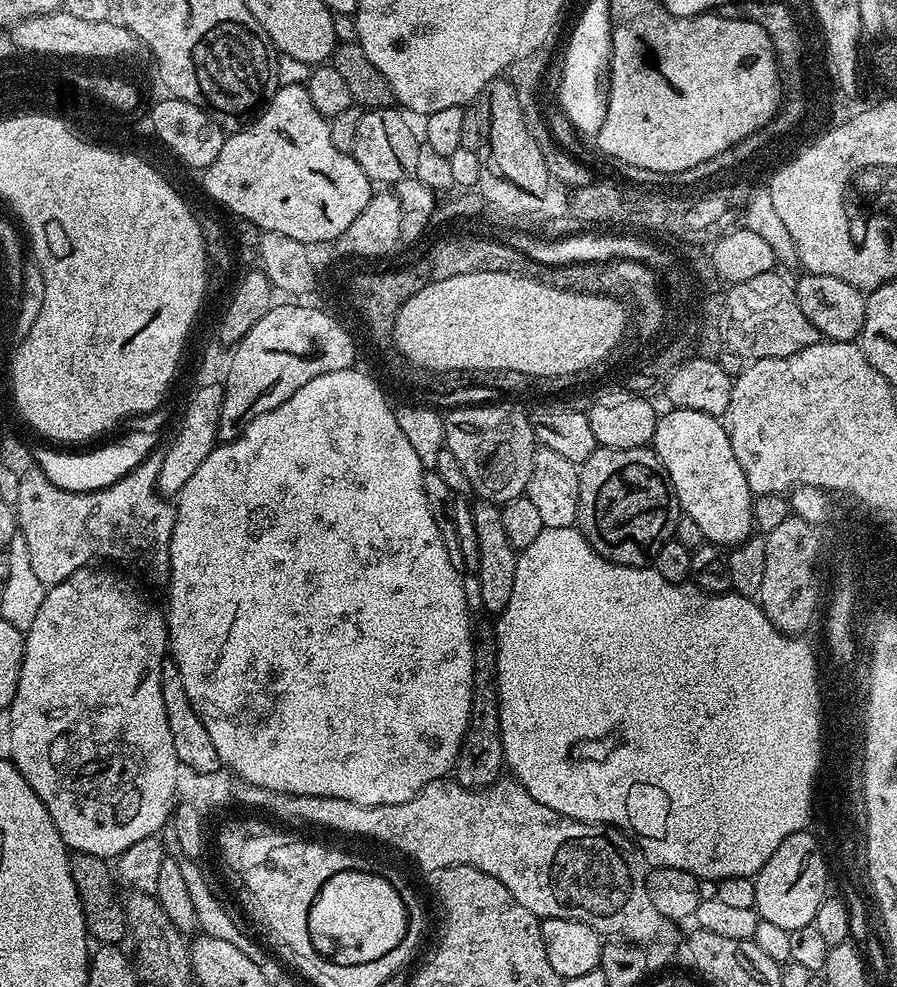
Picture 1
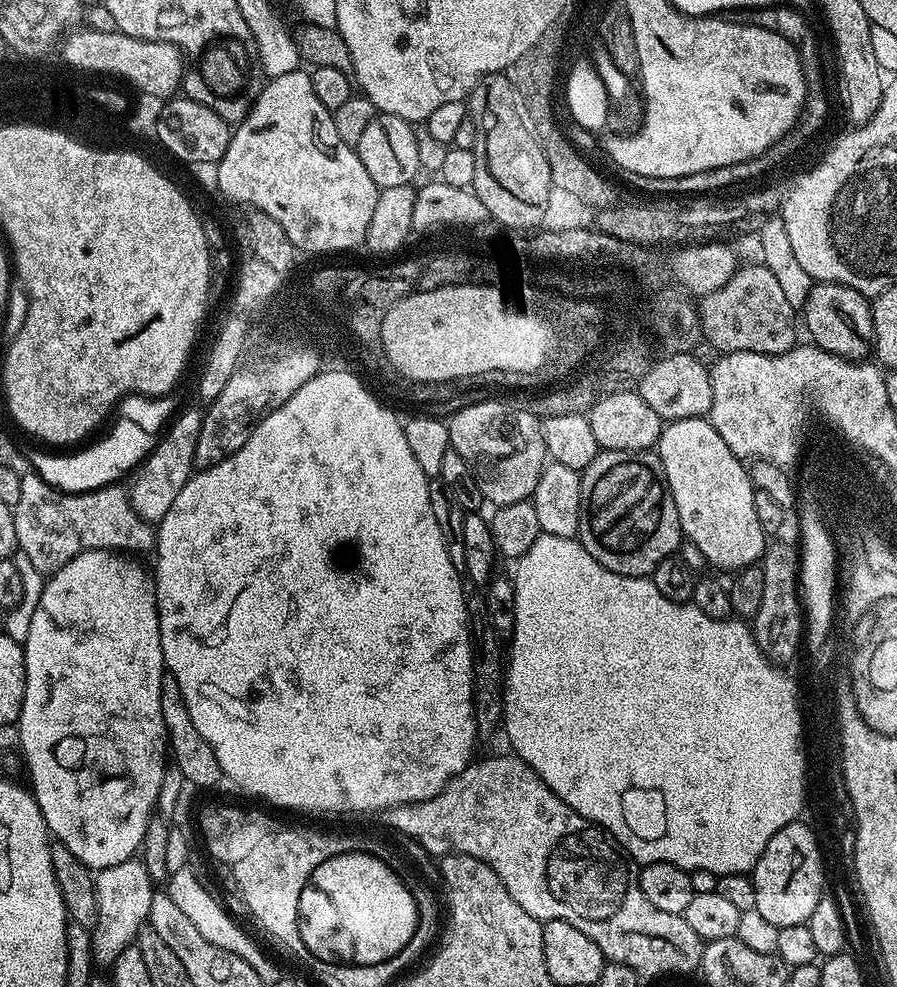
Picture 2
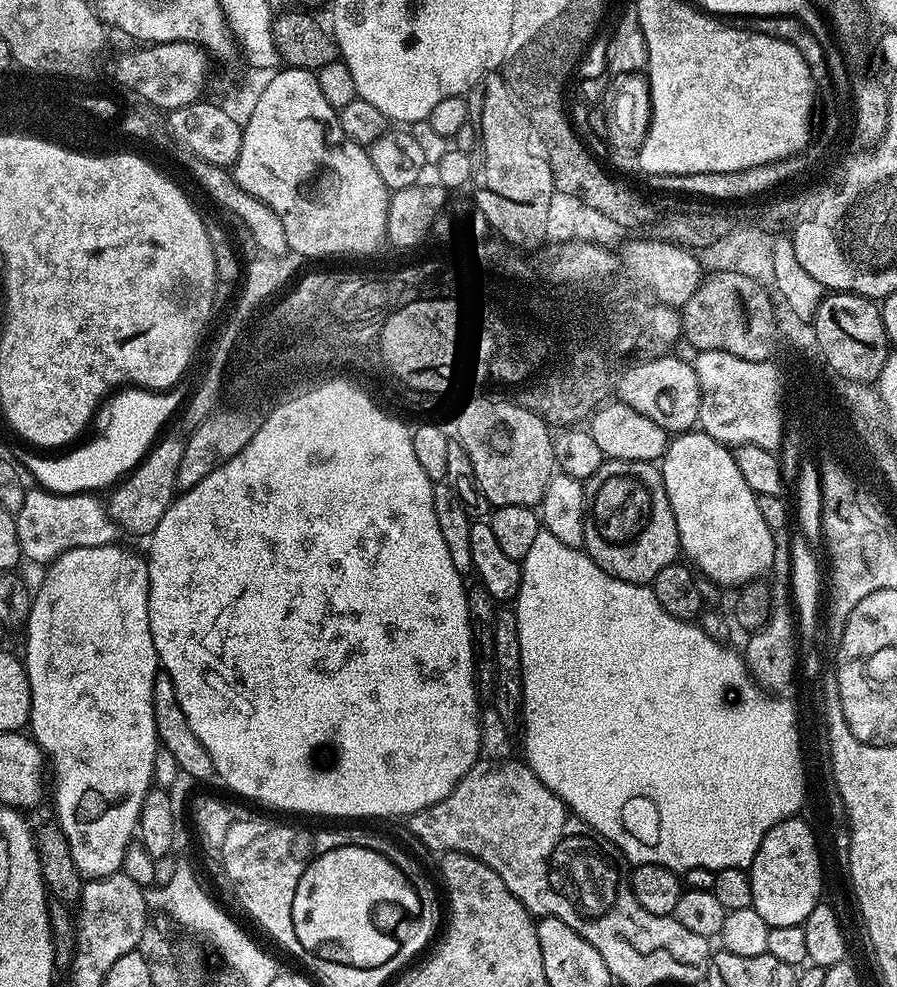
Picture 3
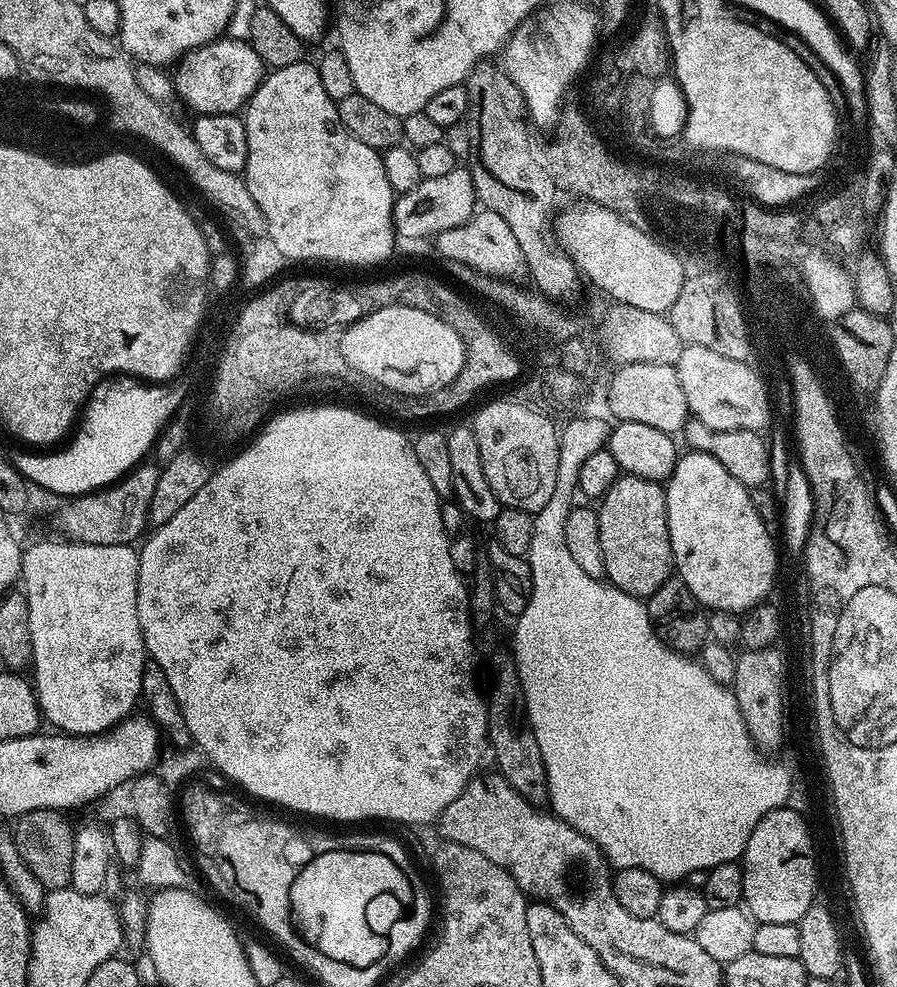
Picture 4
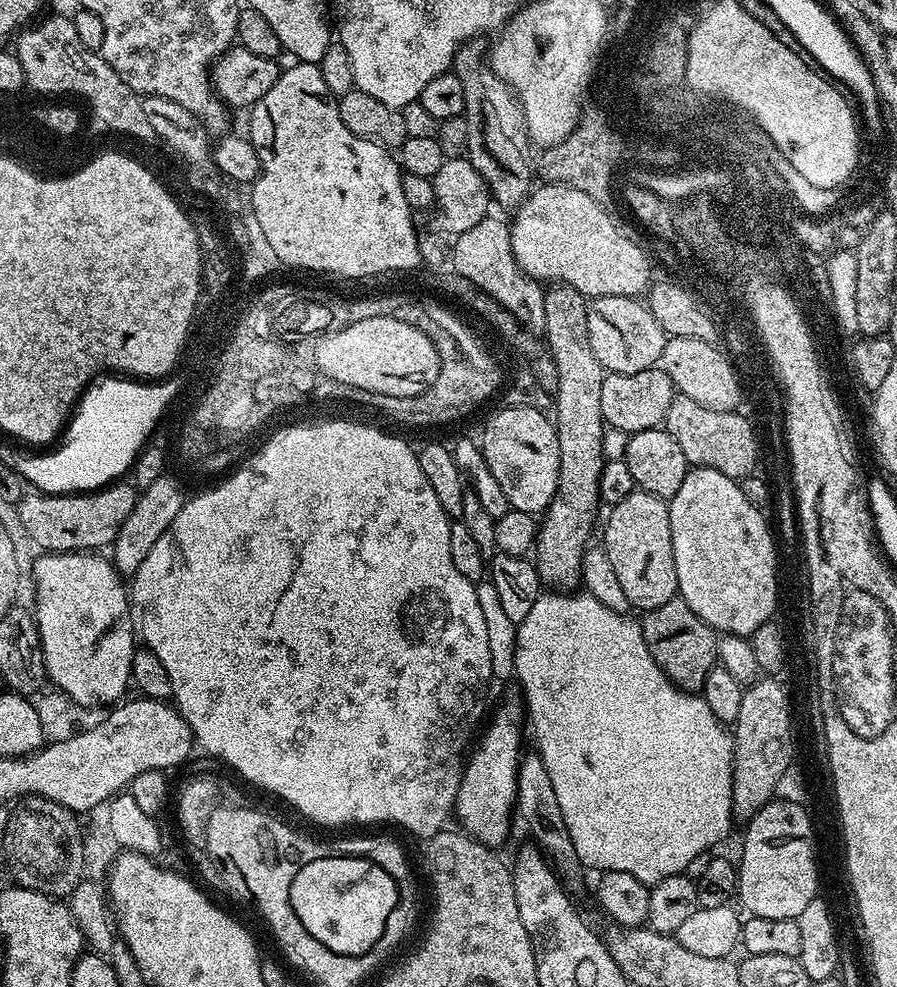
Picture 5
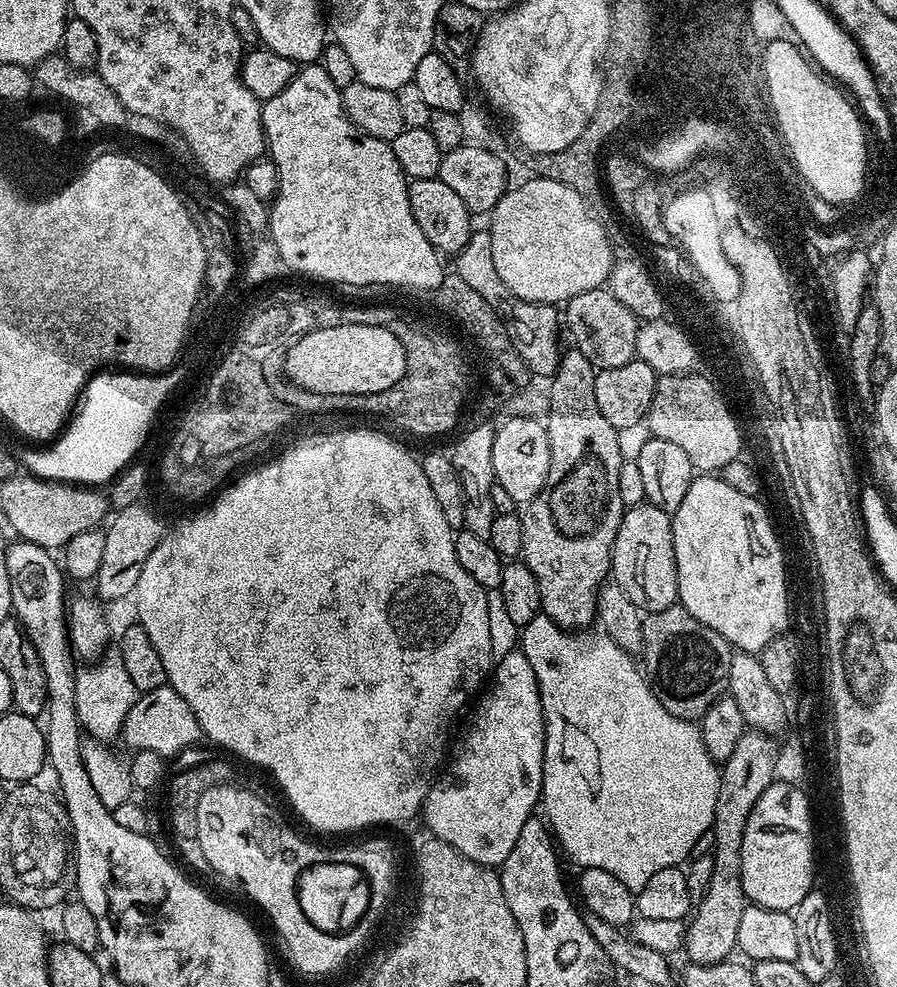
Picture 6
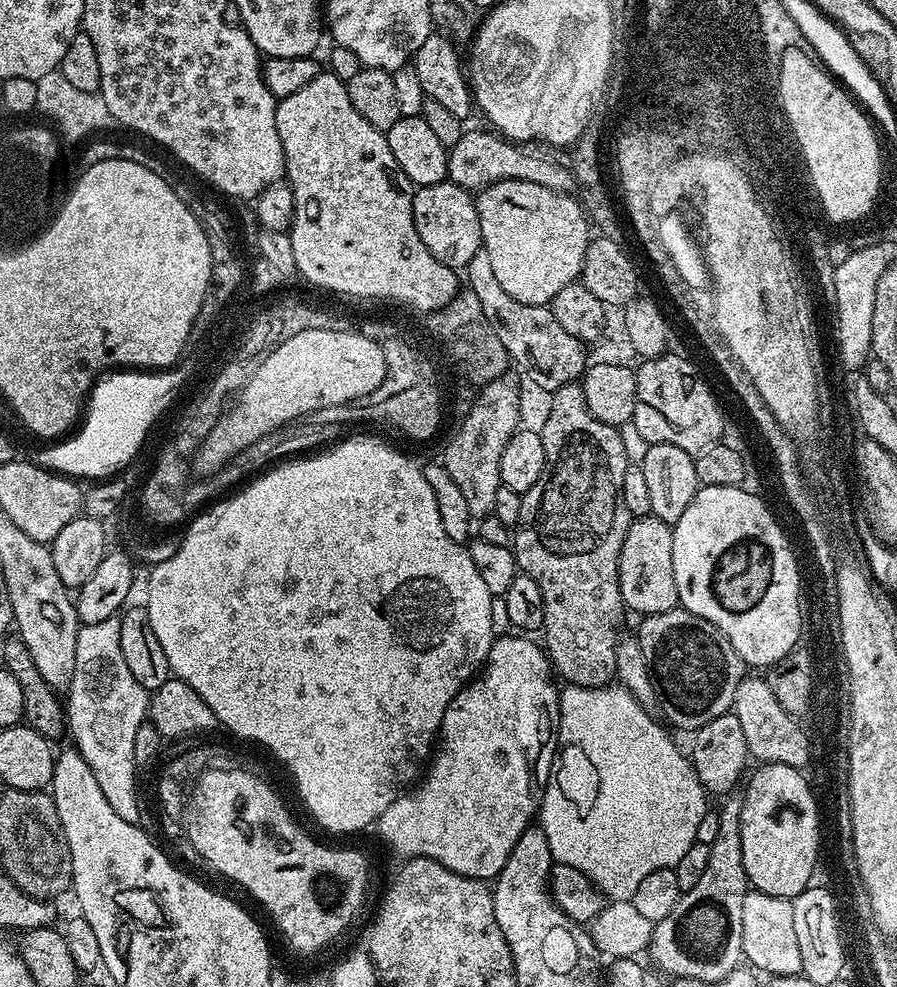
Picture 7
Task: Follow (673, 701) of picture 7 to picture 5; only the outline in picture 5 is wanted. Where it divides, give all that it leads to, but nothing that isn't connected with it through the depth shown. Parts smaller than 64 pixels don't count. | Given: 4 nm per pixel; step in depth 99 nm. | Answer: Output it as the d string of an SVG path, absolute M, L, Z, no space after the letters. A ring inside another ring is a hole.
M679 598L666 602L657 608L647 609L640 629L646 646L658 662L658 666L677 688L693 694L699 693L706 682L706 674L717 667L717 633L690 606Z

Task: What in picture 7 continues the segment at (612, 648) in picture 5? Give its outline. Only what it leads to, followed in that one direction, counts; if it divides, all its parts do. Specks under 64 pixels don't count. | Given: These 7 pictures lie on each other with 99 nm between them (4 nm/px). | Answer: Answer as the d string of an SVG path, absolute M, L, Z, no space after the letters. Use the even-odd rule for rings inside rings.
M613 682L603 688L583 688L574 684L565 689L560 692L558 755L554 761L552 775L548 777L544 800L540 804L538 827L546 834L546 842L550 842L550 854L555 863L574 866L574 870L582 870L582 874L586 874L586 878L590 878L590 882L594 882L596 889L609 901L631 901L634 890L638 890L638 885L648 875L654 874L654 870L675 868L678 862L682 862L682 854L686 854L686 850L690 850L690 846L697 843L699 836L696 835L699 834L700 823L708 812L710 796L692 768L691 759L685 753L683 756L679 746L672 741L673 733L655 715L652 717L648 713L649 709L635 700L619 683Z

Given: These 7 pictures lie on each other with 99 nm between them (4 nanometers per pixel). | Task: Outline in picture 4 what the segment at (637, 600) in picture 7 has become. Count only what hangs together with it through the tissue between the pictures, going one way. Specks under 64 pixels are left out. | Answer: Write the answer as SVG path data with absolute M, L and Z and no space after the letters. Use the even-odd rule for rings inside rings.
M621 474L607 494L600 497L596 517L607 583L631 596L652 596L674 572L665 485Z

